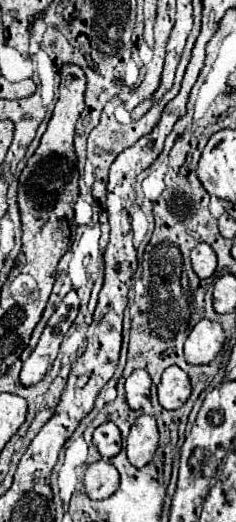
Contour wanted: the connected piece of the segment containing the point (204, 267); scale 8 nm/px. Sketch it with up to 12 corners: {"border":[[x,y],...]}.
{"border":[[208,243],[192,251],[192,267],[200,279],[216,271],[216,253]]}

